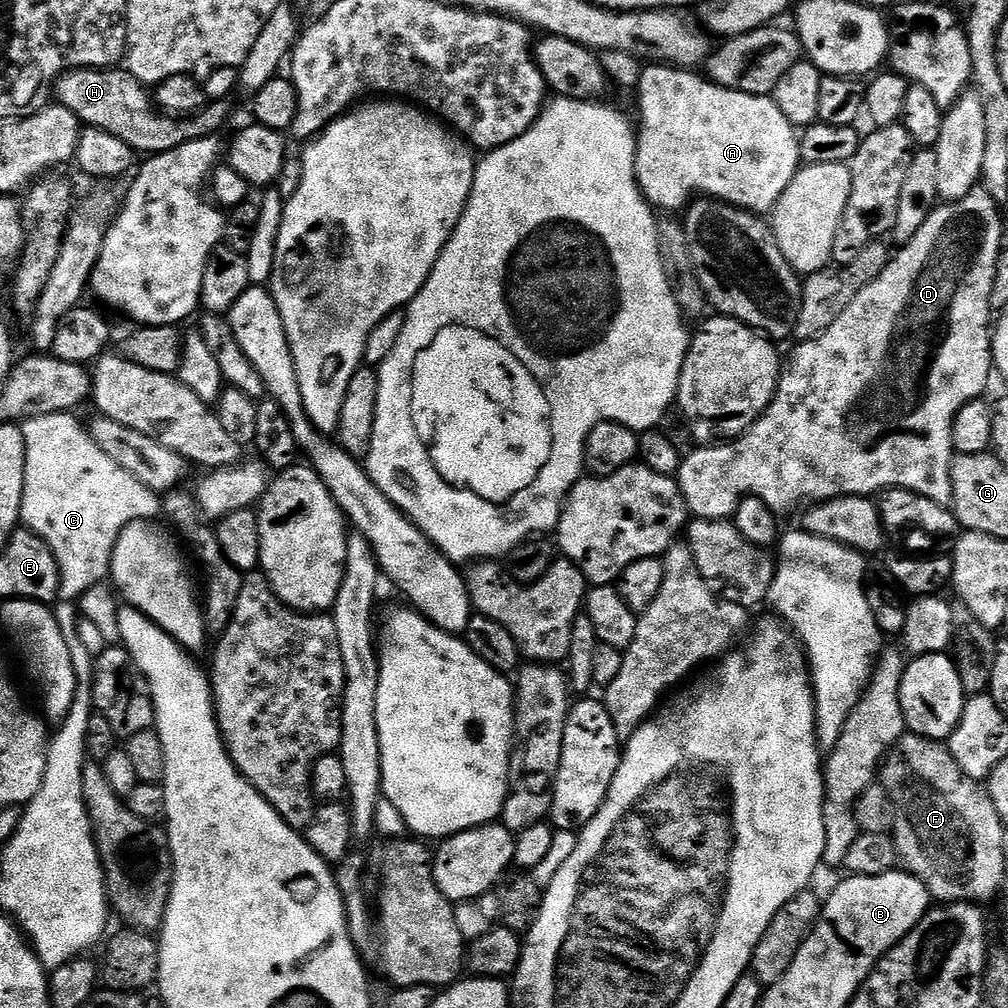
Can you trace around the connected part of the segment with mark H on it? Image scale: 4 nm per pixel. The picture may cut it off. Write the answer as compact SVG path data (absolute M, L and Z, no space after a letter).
M120 66L74 68L55 81L54 96L63 108L79 118L81 125L102 130L119 140L125 149L133 148L143 154L174 150L191 140L217 135L221 131L219 128L232 116L231 102L216 99L195 116L169 116L156 107L149 89Z

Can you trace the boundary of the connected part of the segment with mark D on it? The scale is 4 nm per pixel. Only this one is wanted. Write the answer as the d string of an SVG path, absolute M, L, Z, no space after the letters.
M982 186L973 188L966 198L941 203L932 212L928 213L926 222L917 230L912 240L903 245L900 253L893 255L888 264L842 310L838 322L830 326L815 340L805 340L797 343L792 357L787 357L783 365L780 382L776 386L776 393L772 405L758 417L741 435L729 439L727 442L716 442L713 448L693 447L688 456L680 462L678 483L680 493L688 504L688 511L693 517L704 522L714 520L728 520L735 517L736 509L740 507L745 496L756 496L766 506L770 506L777 514L792 512L795 508L821 504L824 500L833 500L843 496L875 497L883 494L889 488L901 488L907 492L916 492L920 496L930 498L934 502L945 506L952 502L952 461L954 449L952 446L952 427L956 424L956 416L971 400L981 399L988 388L988 379L994 376L992 363L992 333L994 331L994 309L992 307L992 291L996 267L1004 244L1004 224L1000 221L998 201Z

